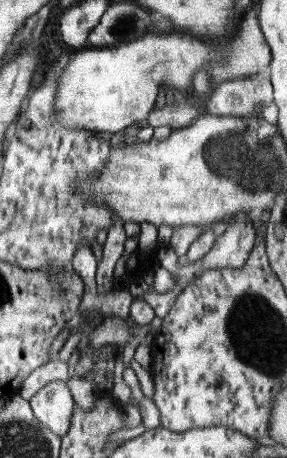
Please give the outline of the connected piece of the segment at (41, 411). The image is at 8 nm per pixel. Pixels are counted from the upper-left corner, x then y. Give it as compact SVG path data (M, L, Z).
M53 380L30 398L34 415L46 426L62 437L70 427L75 401L68 385Z

